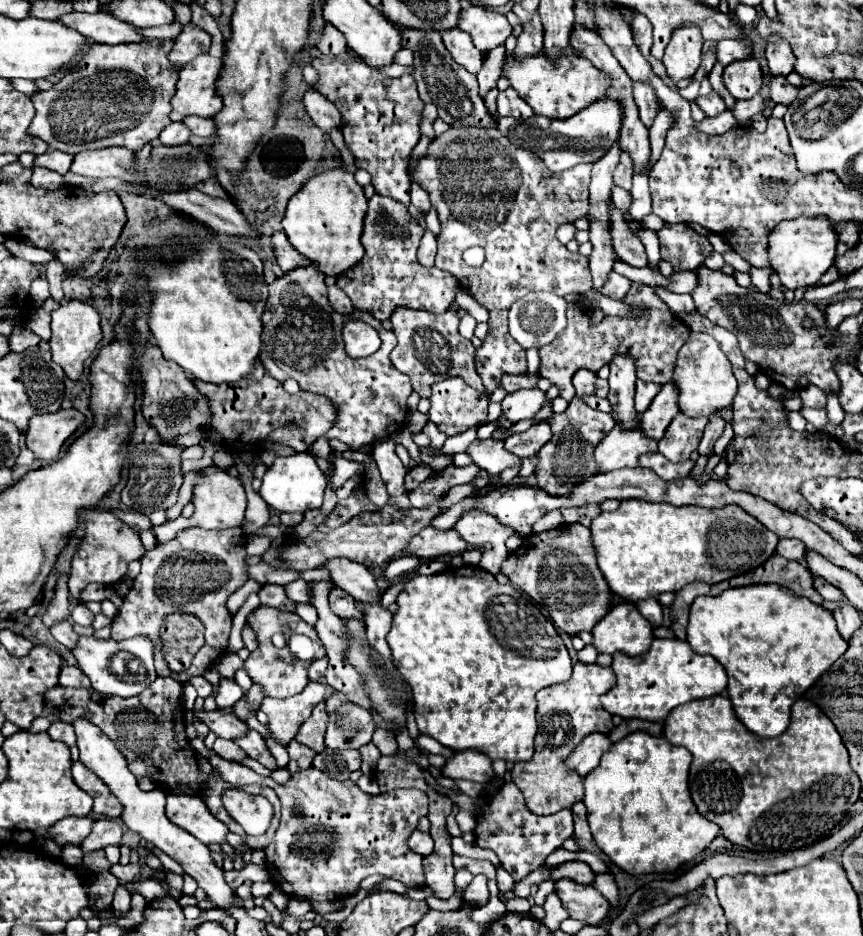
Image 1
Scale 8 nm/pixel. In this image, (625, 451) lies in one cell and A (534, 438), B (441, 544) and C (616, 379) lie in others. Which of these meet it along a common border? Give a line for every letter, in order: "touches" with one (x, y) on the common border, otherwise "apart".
A: apart
B: apart
C: touches (626, 428)

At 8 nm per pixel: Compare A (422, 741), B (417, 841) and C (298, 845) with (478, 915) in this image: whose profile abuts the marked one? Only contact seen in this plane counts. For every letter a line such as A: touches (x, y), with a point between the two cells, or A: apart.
A: apart
B: apart
C: apart

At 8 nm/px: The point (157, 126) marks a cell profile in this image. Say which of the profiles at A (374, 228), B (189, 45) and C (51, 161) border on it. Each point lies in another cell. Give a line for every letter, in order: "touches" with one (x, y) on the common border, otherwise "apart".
A: apart
B: touches (168, 59)
C: touches (62, 151)

